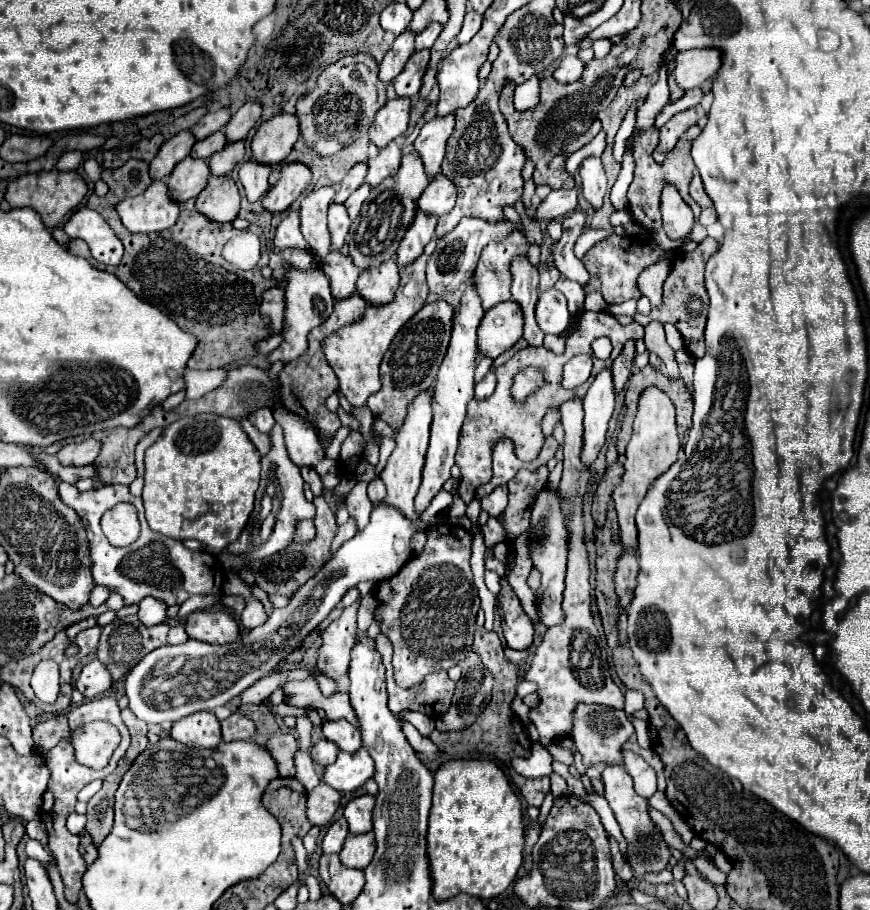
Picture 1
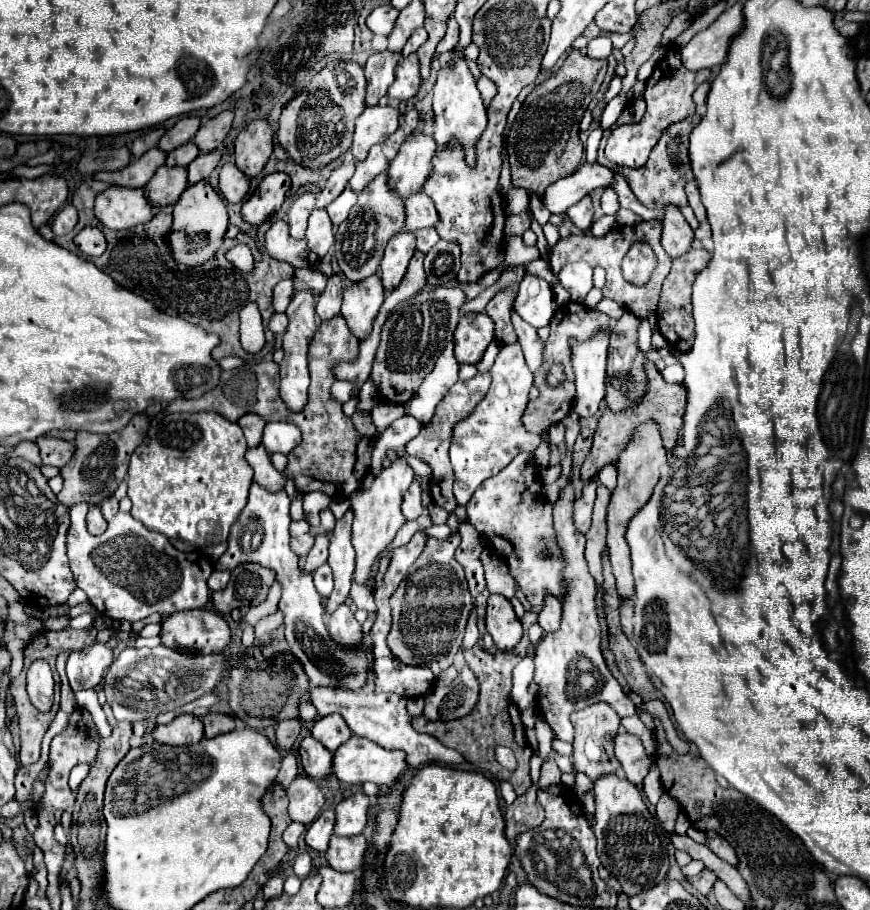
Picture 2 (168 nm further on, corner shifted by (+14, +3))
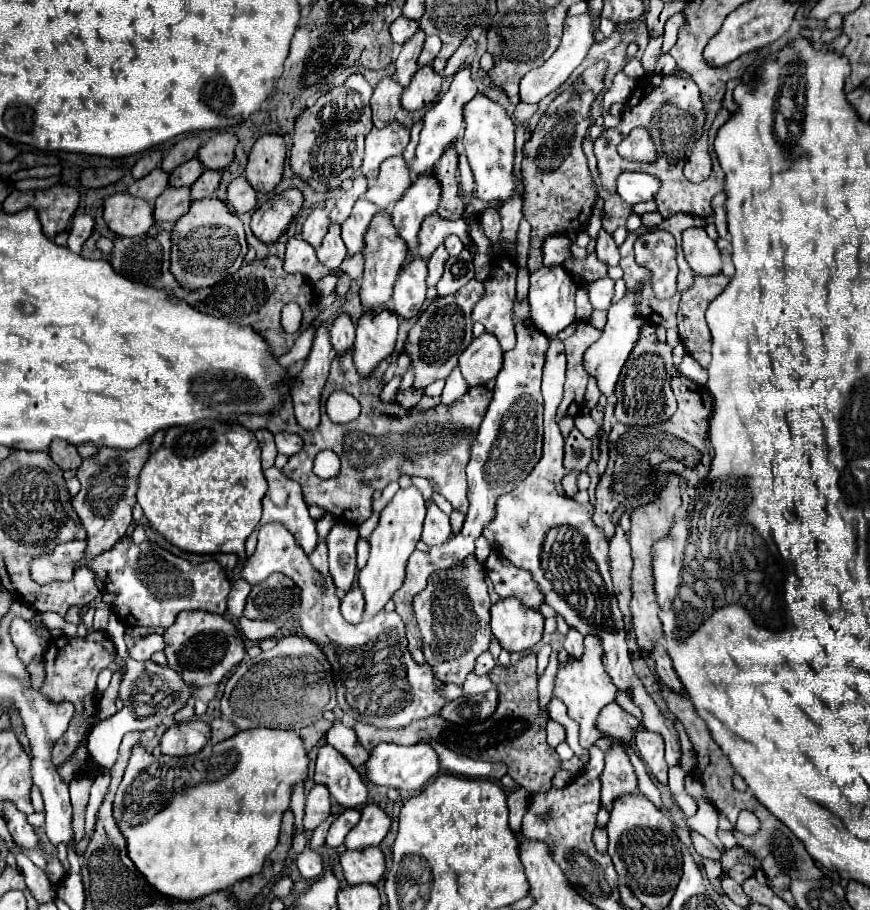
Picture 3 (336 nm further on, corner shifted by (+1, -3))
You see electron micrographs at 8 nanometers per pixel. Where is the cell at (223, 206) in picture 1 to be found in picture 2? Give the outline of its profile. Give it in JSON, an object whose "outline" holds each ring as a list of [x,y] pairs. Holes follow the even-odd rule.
{"outline":[[[198,181],[194,185],[188,185],[186,191],[180,195],[180,199],[174,205],[174,227],[168,235],[174,259],[182,265],[196,267],[202,265],[202,261],[208,261],[214,257],[216,249],[222,245],[222,237],[228,227],[228,213],[224,199],[218,195],[218,191],[212,189],[210,183]]]}

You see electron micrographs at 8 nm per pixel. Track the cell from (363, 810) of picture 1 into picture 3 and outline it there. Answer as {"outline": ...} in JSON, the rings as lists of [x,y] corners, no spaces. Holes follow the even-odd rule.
{"outline":[[[369,803],[367,807],[361,809],[361,813],[363,813],[361,821],[345,837],[345,845],[351,851],[365,849],[371,845],[379,845],[391,829],[389,815],[383,809],[379,809],[377,805]]]}

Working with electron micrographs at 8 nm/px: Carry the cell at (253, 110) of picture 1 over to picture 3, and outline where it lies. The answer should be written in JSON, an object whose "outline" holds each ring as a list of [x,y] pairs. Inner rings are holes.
{"outline":[[[219,133],[211,137],[197,153],[197,159],[201,161],[203,169],[213,169],[213,171],[223,171],[225,167],[231,165],[235,157],[235,145],[237,139],[229,133]]]}

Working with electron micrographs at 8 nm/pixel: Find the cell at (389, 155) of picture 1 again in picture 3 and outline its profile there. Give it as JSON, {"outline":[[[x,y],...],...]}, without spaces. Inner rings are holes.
{"outline":[[[403,157],[387,159],[381,163],[379,177],[375,183],[367,189],[365,197],[375,203],[379,209],[389,209],[393,203],[397,203],[403,193],[411,187],[411,177],[409,177],[409,167]]]}

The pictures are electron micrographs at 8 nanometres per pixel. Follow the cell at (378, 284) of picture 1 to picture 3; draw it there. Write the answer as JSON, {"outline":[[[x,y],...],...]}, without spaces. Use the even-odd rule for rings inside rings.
{"outline":[[[385,307],[379,309],[379,315],[363,315],[359,319],[357,339],[353,345],[353,363],[355,363],[361,377],[363,375],[369,377],[381,361],[385,361],[389,355],[393,355],[395,343],[397,343],[397,329],[399,329],[397,315],[391,315],[391,311]]]}

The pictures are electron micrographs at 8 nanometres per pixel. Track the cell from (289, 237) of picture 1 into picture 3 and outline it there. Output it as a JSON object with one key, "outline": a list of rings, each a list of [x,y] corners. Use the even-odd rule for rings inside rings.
{"outline":[[[291,237],[291,239],[287,241],[285,271],[287,271],[287,273],[307,275],[307,279],[311,279],[313,283],[331,273],[327,267],[323,267],[323,265],[315,259],[313,247],[311,247],[307,241],[297,239],[297,237]]]}

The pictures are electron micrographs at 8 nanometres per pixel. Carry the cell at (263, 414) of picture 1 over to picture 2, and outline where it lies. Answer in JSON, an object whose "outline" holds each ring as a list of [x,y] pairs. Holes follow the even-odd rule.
{"outline":[[[246,413],[246,415],[238,421],[238,425],[240,425],[242,431],[244,431],[244,437],[246,437],[246,441],[248,441],[248,447],[260,443],[262,429],[264,429],[264,425],[266,425],[266,421],[264,421],[262,417],[258,417],[256,413]]]}

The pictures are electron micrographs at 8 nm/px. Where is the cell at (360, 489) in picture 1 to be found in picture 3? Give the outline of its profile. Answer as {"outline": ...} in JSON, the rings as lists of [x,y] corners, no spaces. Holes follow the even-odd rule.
{"outline":[[[359,539],[357,541],[357,569],[363,569],[369,557],[369,541],[367,539]]]}

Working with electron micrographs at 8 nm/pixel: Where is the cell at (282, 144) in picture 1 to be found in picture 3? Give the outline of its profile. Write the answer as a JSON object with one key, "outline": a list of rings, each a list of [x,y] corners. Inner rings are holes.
{"outline":[[[263,135],[249,153],[245,177],[259,193],[271,193],[283,177],[285,145],[279,135]]]}

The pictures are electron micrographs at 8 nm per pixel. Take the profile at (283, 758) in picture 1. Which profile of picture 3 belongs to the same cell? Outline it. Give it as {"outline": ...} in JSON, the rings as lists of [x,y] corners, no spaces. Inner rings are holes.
{"outline":[[[321,719],[321,721],[317,721],[315,725],[301,729],[299,733],[301,733],[303,741],[305,741],[305,747],[307,747],[307,749],[313,749],[313,747],[323,739],[323,735],[327,733],[329,727],[331,727],[331,723],[325,721],[325,719]]]}

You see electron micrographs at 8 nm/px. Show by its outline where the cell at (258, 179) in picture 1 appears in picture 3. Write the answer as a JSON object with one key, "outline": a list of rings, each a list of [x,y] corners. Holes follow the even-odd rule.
{"outline":[[[237,177],[227,187],[227,201],[233,205],[235,213],[249,213],[257,205],[257,193],[251,189],[245,177]]]}

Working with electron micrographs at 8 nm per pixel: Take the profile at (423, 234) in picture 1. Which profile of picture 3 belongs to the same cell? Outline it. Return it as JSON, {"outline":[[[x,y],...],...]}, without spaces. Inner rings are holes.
{"outline":[[[415,255],[407,267],[401,269],[401,275],[395,283],[393,291],[393,311],[403,317],[411,319],[421,313],[421,307],[425,303],[425,291],[427,291],[427,265],[423,259]]]}

